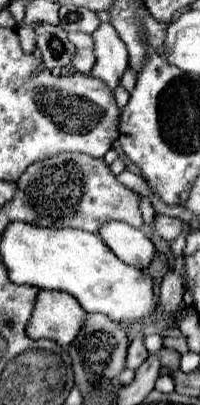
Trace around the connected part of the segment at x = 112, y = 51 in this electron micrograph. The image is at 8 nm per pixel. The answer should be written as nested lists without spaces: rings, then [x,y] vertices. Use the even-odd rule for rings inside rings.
[[[100,24],[100,28],[92,36],[94,36],[96,62],[90,74],[106,82],[108,88],[116,90],[120,78],[128,68],[128,52],[124,48],[124,42],[118,40],[112,24]]]

